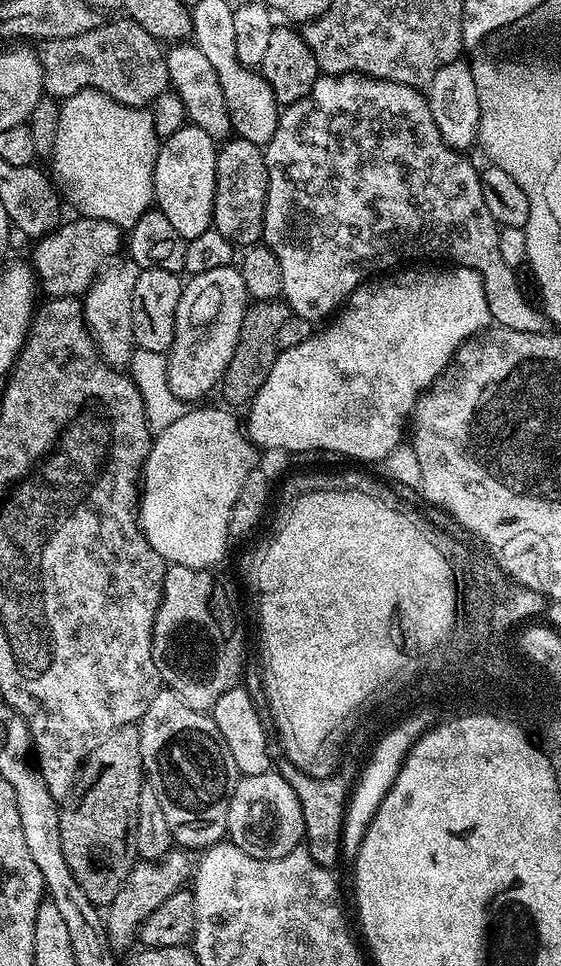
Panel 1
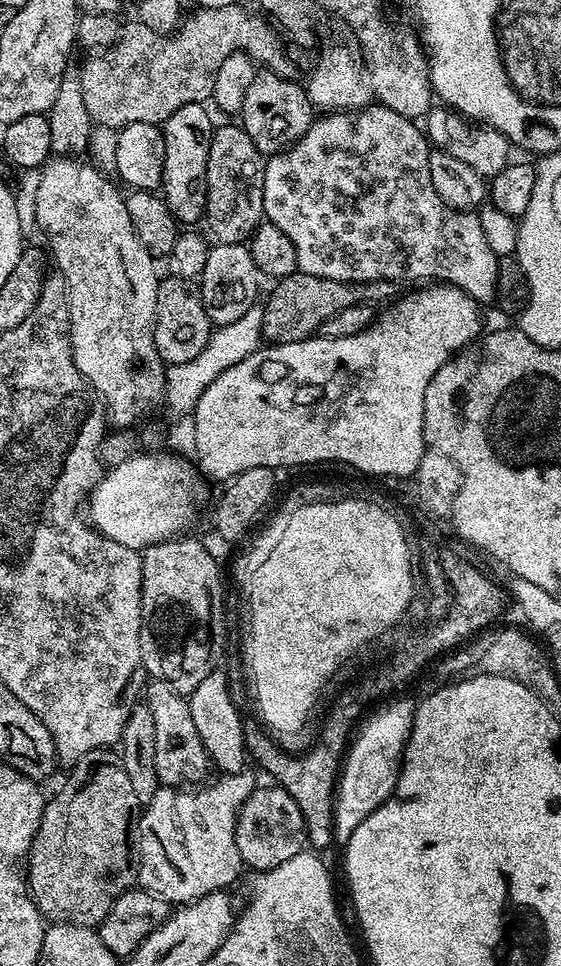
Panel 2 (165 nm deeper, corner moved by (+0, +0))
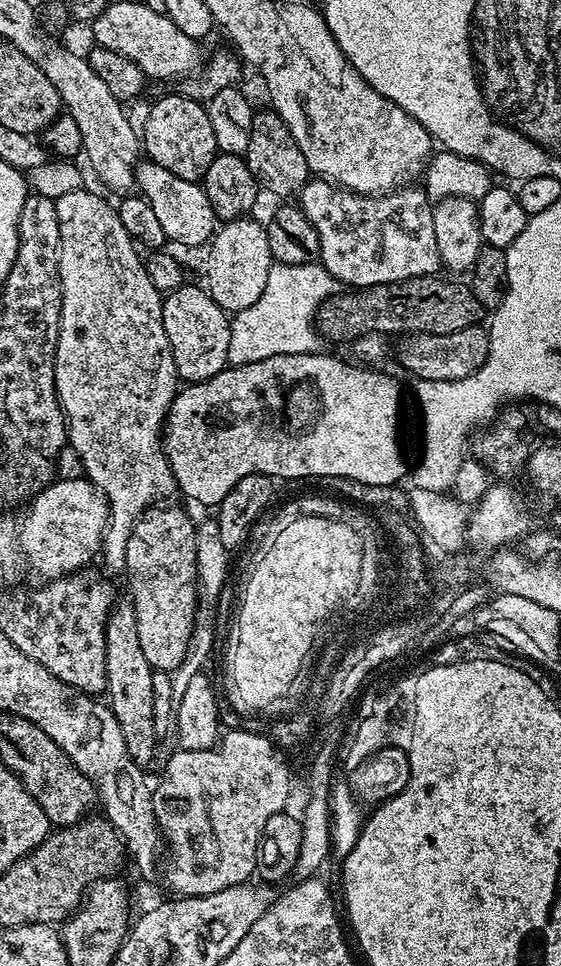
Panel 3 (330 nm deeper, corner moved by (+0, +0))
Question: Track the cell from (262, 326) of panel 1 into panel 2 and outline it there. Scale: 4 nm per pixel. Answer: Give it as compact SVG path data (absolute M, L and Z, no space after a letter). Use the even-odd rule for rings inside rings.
M299 270L289 276L283 276L275 287L276 289L269 294L268 301L263 301L262 304L264 309L262 330L264 340L269 345L309 340L311 336L319 333L322 322L334 318L338 310L364 301L388 299L391 301L397 295L397 285L390 280L376 280L372 284L343 284L337 280L318 278L314 274L306 274Z

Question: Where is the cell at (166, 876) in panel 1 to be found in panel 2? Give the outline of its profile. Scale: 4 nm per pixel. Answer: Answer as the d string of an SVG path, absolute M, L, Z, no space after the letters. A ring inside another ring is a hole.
M245 770L220 774L217 775L216 781L213 779L203 786L161 786L153 794L150 802L143 805L142 815L138 820L136 850L139 887L145 892L153 892L154 895L160 896L172 906L186 905L212 892L231 889L231 884L240 876L240 868L245 867L244 860L238 854L236 816L240 813L240 807L246 802L246 798L250 798L258 787L258 781L250 772Z

